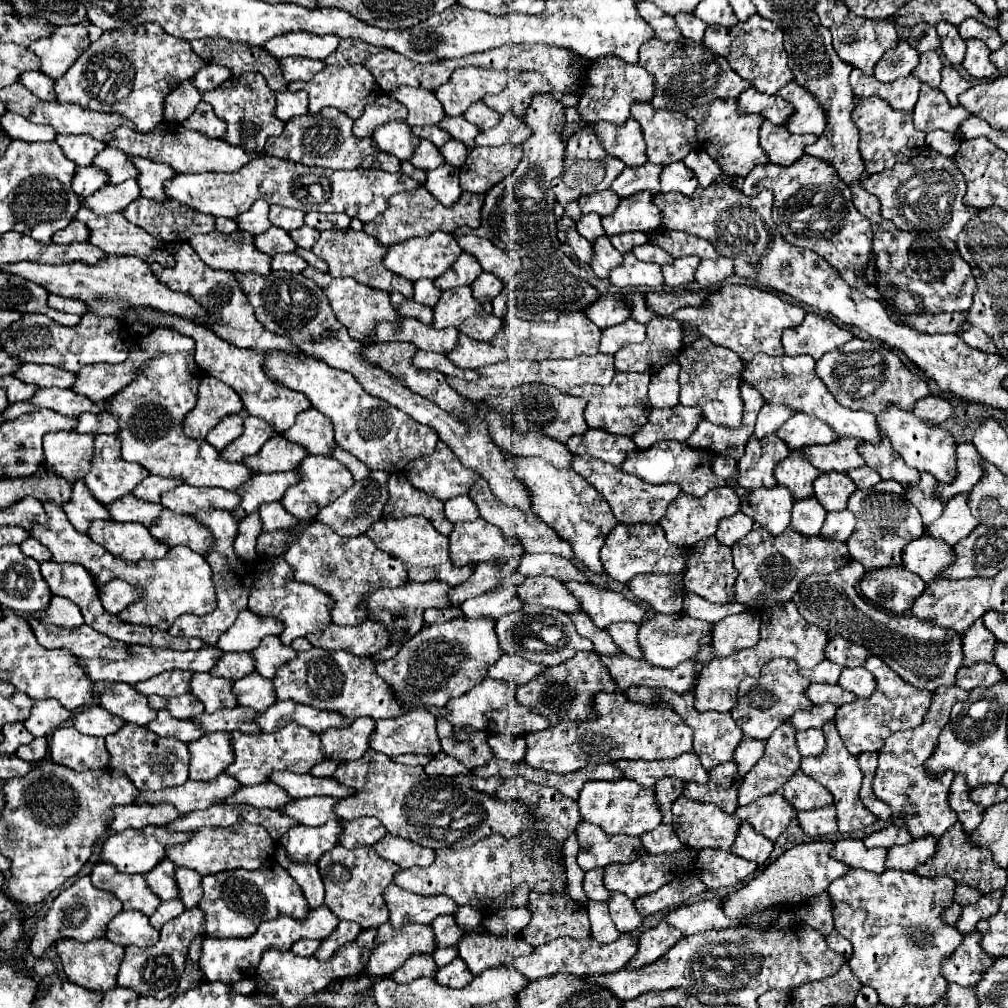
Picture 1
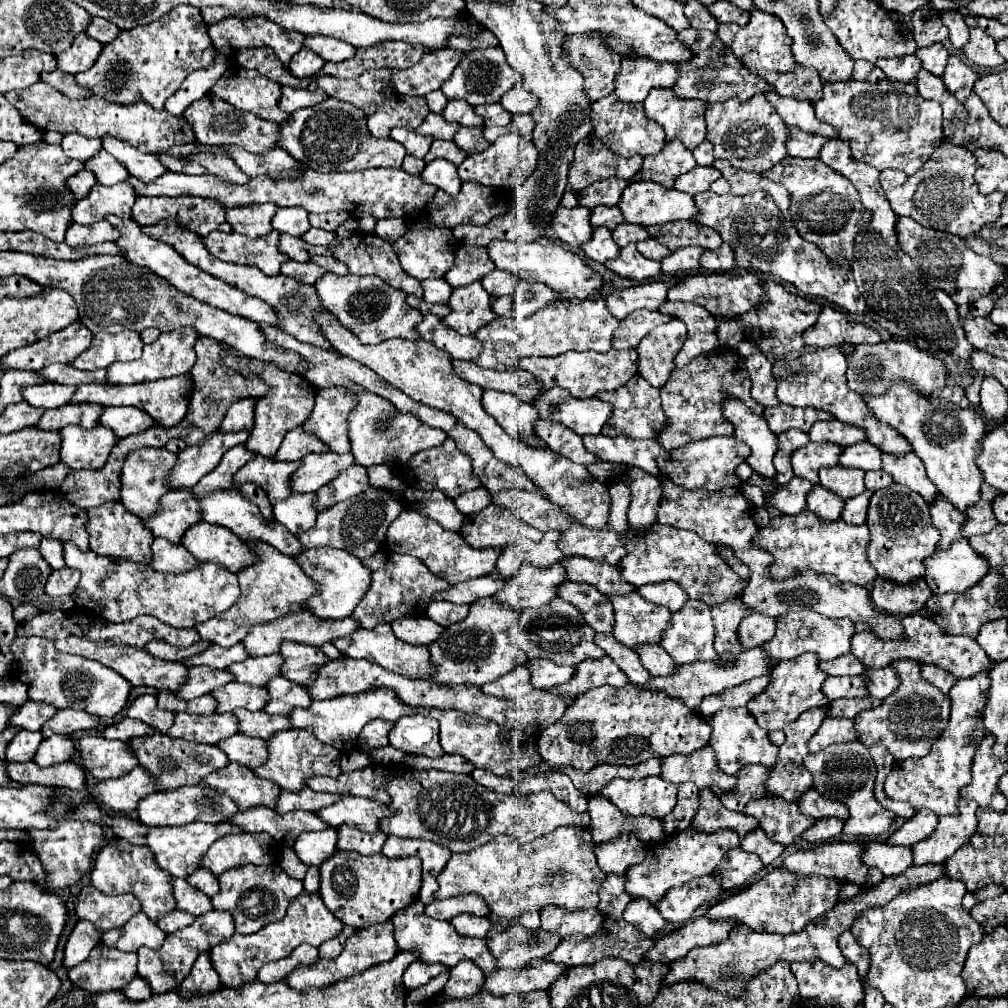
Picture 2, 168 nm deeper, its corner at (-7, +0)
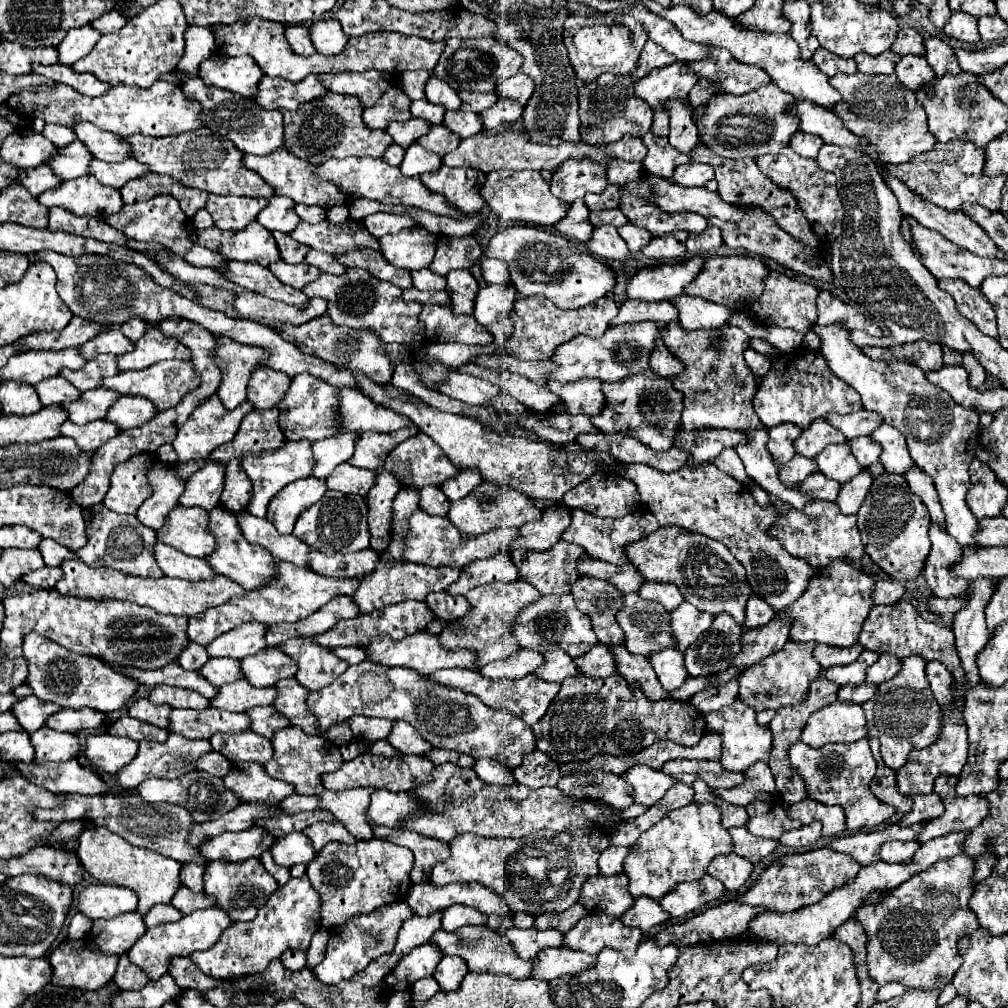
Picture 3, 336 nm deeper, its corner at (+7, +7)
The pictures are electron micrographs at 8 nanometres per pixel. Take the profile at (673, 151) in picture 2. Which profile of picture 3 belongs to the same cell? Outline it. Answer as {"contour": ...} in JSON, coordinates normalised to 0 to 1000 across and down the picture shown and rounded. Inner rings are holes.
{"contour":[[[643,131],[643,133],[637,135],[637,141],[643,147],[641,157],[637,159],[643,173],[651,173],[651,175],[657,175],[657,177],[667,177],[671,165],[687,159],[685,155],[667,147],[663,137],[659,137],[659,135],[651,135],[651,133]]]}

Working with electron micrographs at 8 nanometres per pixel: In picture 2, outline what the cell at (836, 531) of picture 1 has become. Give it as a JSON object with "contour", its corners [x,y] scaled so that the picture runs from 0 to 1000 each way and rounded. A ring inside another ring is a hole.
{"contour":[[[859,485],[855,491],[841,495],[835,507],[835,515],[843,521],[857,521],[859,519],[859,507],[861,507],[861,499],[863,499],[863,487]]]}

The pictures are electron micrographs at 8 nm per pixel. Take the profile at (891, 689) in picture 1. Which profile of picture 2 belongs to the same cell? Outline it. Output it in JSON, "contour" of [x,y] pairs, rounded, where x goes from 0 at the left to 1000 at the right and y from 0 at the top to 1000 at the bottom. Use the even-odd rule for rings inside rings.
{"contour":[[[897,654],[897,656],[885,658],[885,662],[891,666],[895,680],[885,689],[881,689],[873,701],[855,705],[847,713],[851,731],[859,741],[865,741],[865,739],[879,741],[889,751],[889,755],[921,749],[925,737],[938,723],[940,711],[942,711],[942,693],[940,689],[931,686],[925,678],[919,678],[915,670],[911,670],[911,662],[913,662],[911,656]]]}

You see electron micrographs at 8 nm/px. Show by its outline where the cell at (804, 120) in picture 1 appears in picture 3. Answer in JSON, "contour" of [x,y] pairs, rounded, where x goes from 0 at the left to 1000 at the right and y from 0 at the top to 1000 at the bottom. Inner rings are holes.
{"contour":[[[829,73],[823,77],[823,85],[835,93],[835,99],[825,107],[827,113],[835,117],[845,133],[859,139],[853,151],[865,159],[873,159],[873,163],[895,163],[929,143],[929,137],[921,131],[919,111],[909,93],[897,87],[887,73]]]}

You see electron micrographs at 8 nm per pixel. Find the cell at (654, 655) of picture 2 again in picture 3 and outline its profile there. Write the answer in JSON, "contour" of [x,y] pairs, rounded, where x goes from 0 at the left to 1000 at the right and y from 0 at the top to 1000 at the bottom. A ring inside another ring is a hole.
{"contour":[[[659,643],[651,649],[647,649],[643,655],[645,655],[647,663],[651,665],[653,675],[661,687],[675,683],[675,679],[683,671],[681,661],[679,661],[679,649],[671,647],[671,643]]]}

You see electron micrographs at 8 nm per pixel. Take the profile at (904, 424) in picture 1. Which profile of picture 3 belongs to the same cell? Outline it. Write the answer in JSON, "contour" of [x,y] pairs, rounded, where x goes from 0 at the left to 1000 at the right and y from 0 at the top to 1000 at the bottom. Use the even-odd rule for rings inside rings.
{"contour":[[[806,323],[813,333],[813,351],[819,355],[825,371],[843,381],[855,395],[855,403],[877,415],[879,421],[891,425],[899,435],[903,452],[907,460],[917,466],[929,482],[933,492],[940,530],[946,532],[952,542],[964,540],[964,528],[968,528],[970,516],[958,502],[958,488],[962,484],[962,458],[968,448],[968,433],[972,429],[972,411],[964,405],[948,401],[940,389],[921,381],[919,371],[909,363],[893,357],[869,359],[853,349],[851,343],[843,339],[843,329],[837,325]]]}

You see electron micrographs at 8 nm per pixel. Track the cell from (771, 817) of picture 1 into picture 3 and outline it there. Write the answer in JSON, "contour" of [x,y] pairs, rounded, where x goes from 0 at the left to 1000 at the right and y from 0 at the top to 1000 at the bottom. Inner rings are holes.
{"contour":[[[746,794],[746,796],[740,800],[740,806],[742,806],[742,810],[744,810],[740,821],[742,821],[748,829],[772,833],[780,823],[796,819],[796,817],[792,817],[790,813],[786,813],[786,812],[780,810],[778,800],[776,800],[774,794],[766,794],[766,796]]]}

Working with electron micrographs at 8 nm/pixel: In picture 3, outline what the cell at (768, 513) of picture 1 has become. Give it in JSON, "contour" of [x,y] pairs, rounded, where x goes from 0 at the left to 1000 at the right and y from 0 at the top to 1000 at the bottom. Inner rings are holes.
{"contour":[[[788,452],[782,460],[774,462],[774,478],[782,484],[792,482],[800,472],[810,468],[810,458],[798,452]]]}

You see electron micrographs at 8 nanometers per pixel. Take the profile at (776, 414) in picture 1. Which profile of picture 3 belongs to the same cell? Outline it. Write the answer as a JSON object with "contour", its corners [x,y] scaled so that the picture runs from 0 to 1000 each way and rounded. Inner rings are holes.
{"contour":[[[804,347],[776,351],[770,359],[766,359],[766,365],[754,379],[746,399],[756,421],[786,419],[794,425],[802,425],[806,417],[821,411],[845,411],[855,405],[851,389],[841,385],[841,381],[837,381],[833,375],[825,373],[813,349]]]}

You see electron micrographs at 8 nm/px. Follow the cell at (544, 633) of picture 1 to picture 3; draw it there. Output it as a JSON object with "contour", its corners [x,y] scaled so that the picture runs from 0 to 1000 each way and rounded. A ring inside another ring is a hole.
{"contour":[[[565,589],[558,591],[540,591],[524,601],[520,601],[508,621],[508,629],[514,635],[516,643],[524,643],[530,647],[544,647],[544,645],[558,645],[567,653],[581,649],[589,639],[593,639],[591,629],[587,627],[587,619],[581,609],[577,609],[569,593]]]}

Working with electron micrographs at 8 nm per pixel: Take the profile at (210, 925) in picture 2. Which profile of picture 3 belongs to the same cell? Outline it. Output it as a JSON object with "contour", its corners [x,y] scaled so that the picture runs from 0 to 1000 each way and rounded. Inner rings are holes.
{"contour":[[[210,899],[204,903],[194,903],[190,907],[185,907],[181,913],[171,917],[159,917],[151,923],[147,923],[127,944],[127,950],[131,956],[135,956],[139,962],[147,966],[149,972],[159,972],[169,958],[169,952],[175,948],[188,948],[192,942],[206,942],[214,937],[218,927],[228,919],[226,907],[218,901]]]}

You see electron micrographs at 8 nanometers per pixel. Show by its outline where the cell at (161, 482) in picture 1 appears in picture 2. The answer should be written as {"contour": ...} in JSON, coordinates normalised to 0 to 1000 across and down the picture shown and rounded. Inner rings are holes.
{"contour":[[[214,428],[214,432],[204,432],[204,436],[200,436],[200,439],[194,439],[190,443],[185,443],[179,451],[177,451],[177,459],[173,461],[171,469],[169,469],[169,483],[173,487],[188,487],[204,469],[208,469],[220,455],[220,451],[242,439],[246,436],[246,428],[230,428],[230,430],[222,430],[222,428]]]}

